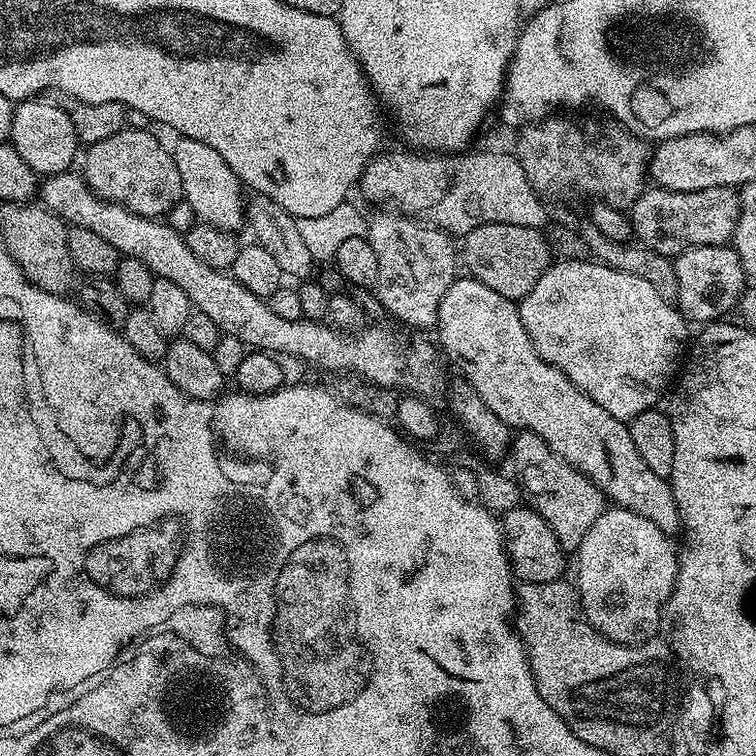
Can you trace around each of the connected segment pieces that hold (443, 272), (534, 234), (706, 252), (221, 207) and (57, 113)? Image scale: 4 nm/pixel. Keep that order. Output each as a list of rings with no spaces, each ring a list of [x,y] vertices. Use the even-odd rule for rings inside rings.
[[[378,210],[378,213],[367,219],[368,233],[367,239],[370,246],[378,257],[378,282],[375,286],[375,294],[379,298],[380,305],[385,313],[398,318],[402,323],[416,329],[433,329],[437,322],[438,306],[441,304],[442,296],[446,294],[453,281],[456,279],[456,264],[458,268],[458,250],[453,246],[455,244],[451,236],[433,228],[431,225],[425,225],[421,221],[412,219],[404,213],[395,210]]]
[[[487,224],[478,226],[478,230],[470,230],[468,235],[463,237],[462,244],[462,264],[468,267],[467,275],[473,280],[482,282],[482,286],[490,286],[490,290],[502,294],[502,298],[515,300],[517,302],[524,299],[530,290],[542,278],[542,274],[547,270],[550,263],[550,253],[548,248],[548,237],[539,228],[530,226],[510,226],[509,224]]]
[[[728,244],[698,246],[675,257],[674,263],[678,274],[678,294],[675,303],[689,321],[716,322],[727,317],[724,315],[739,305],[746,288],[746,277],[735,247]]]
[[[194,138],[177,141],[176,145],[171,145],[170,151],[182,178],[183,200],[194,206],[197,221],[221,228],[224,232],[239,233],[239,228],[243,229],[246,224],[246,192],[234,170],[226,166],[226,158],[222,158],[214,146],[206,146],[206,142]]]
[[[33,98],[21,100],[12,109],[12,135],[10,142],[18,154],[26,161],[26,166],[35,170],[37,177],[53,176],[59,172],[69,171],[72,164],[77,163],[78,141],[74,122],[58,106],[52,104],[48,98]]]

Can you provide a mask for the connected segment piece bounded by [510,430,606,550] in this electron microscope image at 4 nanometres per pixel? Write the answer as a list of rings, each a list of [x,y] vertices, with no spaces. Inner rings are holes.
[[[520,430],[511,437],[510,448],[516,452],[516,472],[518,483],[526,497],[527,503],[536,511],[539,516],[546,518],[550,530],[558,538],[558,542],[566,550],[579,549],[582,538],[586,538],[586,530],[594,526],[594,522],[604,513],[606,498],[574,466],[570,466],[538,434],[527,430]],[[520,475],[520,476],[519,476]]]

